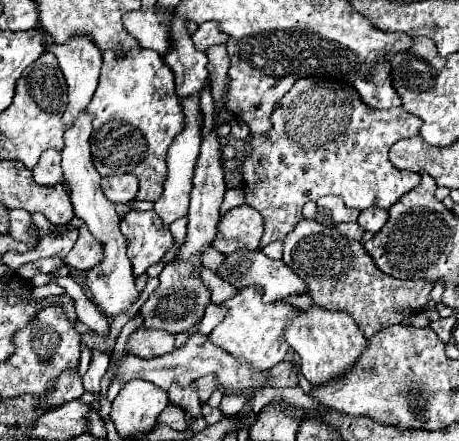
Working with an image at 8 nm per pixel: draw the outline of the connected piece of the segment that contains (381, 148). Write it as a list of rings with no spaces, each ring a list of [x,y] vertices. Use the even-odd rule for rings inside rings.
[[[350,87],[350,125],[338,141],[322,145],[322,149],[302,149],[298,141],[286,137],[286,129],[272,129],[270,139],[250,135],[252,151],[244,163],[244,195],[246,205],[264,217],[264,237],[260,247],[284,239],[300,221],[302,207],[324,195],[340,195],[348,207],[358,211],[378,207],[390,209],[402,195],[420,185],[420,173],[398,171],[388,161],[390,147],[406,137],[418,135],[422,121],[412,113],[394,109],[370,109]]]

